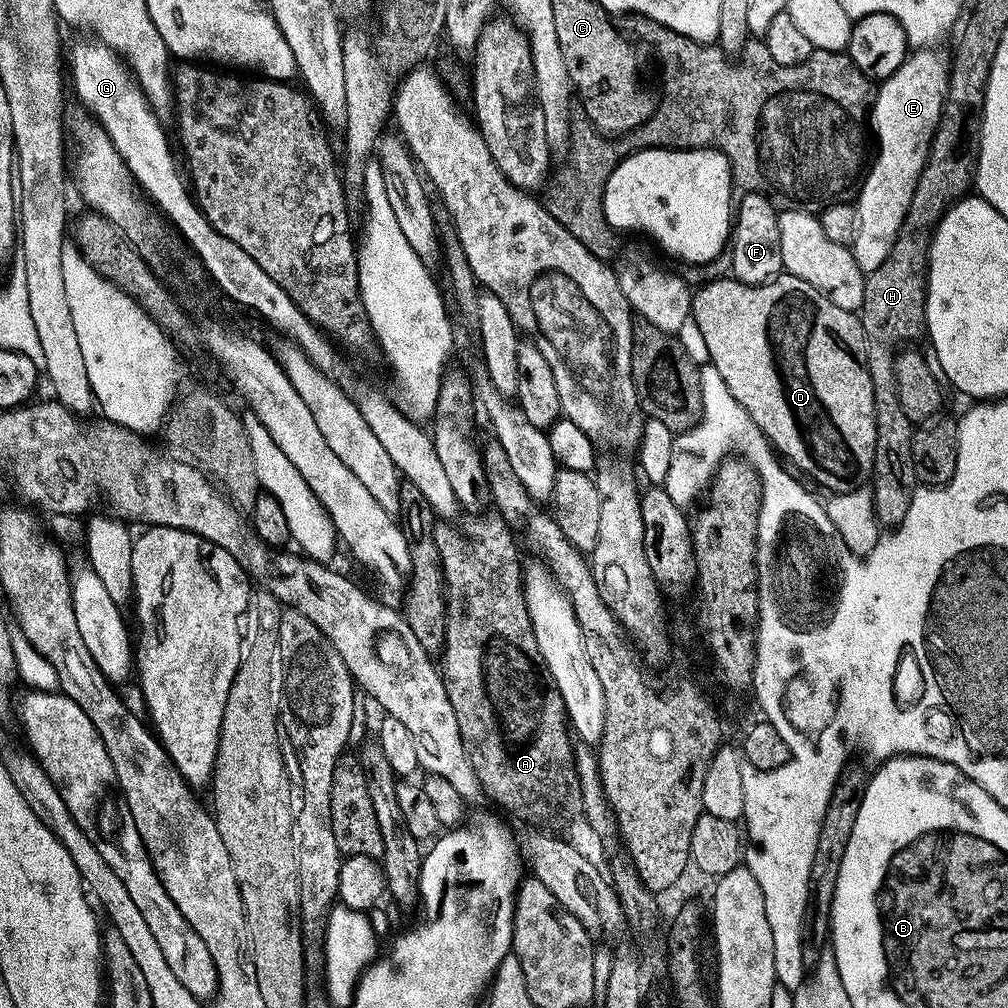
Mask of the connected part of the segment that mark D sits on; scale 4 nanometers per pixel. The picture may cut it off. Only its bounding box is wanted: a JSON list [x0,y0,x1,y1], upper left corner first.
[691,274,876,493]

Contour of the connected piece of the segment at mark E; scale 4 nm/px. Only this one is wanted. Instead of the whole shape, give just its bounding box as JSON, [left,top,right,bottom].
[850,50,950,274]

